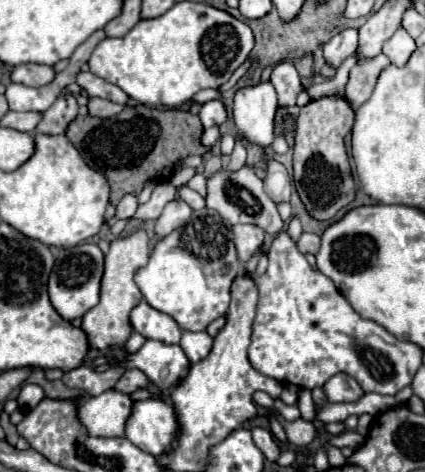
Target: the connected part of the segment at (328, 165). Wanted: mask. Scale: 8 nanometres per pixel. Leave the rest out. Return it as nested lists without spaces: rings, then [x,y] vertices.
[[[323,96],[311,100],[301,108],[297,118],[287,118],[285,128],[293,130],[293,172],[295,188],[309,210],[317,220],[333,218],[343,206],[355,198],[355,182],[351,176],[349,156],[345,150],[345,134],[353,126],[353,108],[341,96]]]

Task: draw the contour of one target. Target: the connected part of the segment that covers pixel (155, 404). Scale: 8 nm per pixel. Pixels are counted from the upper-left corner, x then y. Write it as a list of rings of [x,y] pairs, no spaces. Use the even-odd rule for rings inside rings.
[[[143,400],[133,404],[133,412],[125,424],[125,438],[137,448],[163,456],[175,452],[181,436],[181,424],[175,408],[163,400]]]

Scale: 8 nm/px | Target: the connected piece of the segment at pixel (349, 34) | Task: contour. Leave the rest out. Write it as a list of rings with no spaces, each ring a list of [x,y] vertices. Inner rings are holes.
[[[345,28],[339,34],[335,34],[325,46],[323,46],[323,54],[327,64],[339,68],[341,62],[351,56],[359,46],[359,30],[357,28]]]

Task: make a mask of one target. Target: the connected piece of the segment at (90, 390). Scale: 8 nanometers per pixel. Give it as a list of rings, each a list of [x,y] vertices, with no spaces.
[[[79,366],[79,368],[73,368],[71,372],[65,372],[61,380],[69,388],[81,388],[89,396],[99,396],[105,390],[111,390],[115,386],[115,380],[119,380],[123,372],[125,368],[121,366],[111,366],[105,372],[93,372],[91,366]]]

